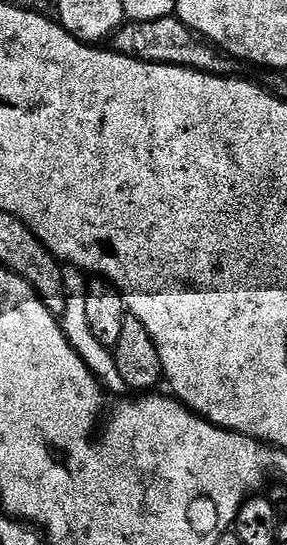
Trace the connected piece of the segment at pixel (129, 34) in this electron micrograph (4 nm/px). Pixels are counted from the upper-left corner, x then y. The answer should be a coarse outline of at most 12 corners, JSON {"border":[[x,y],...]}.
{"border":[[179,18],[127,21],[117,53],[230,76],[227,56]]}

